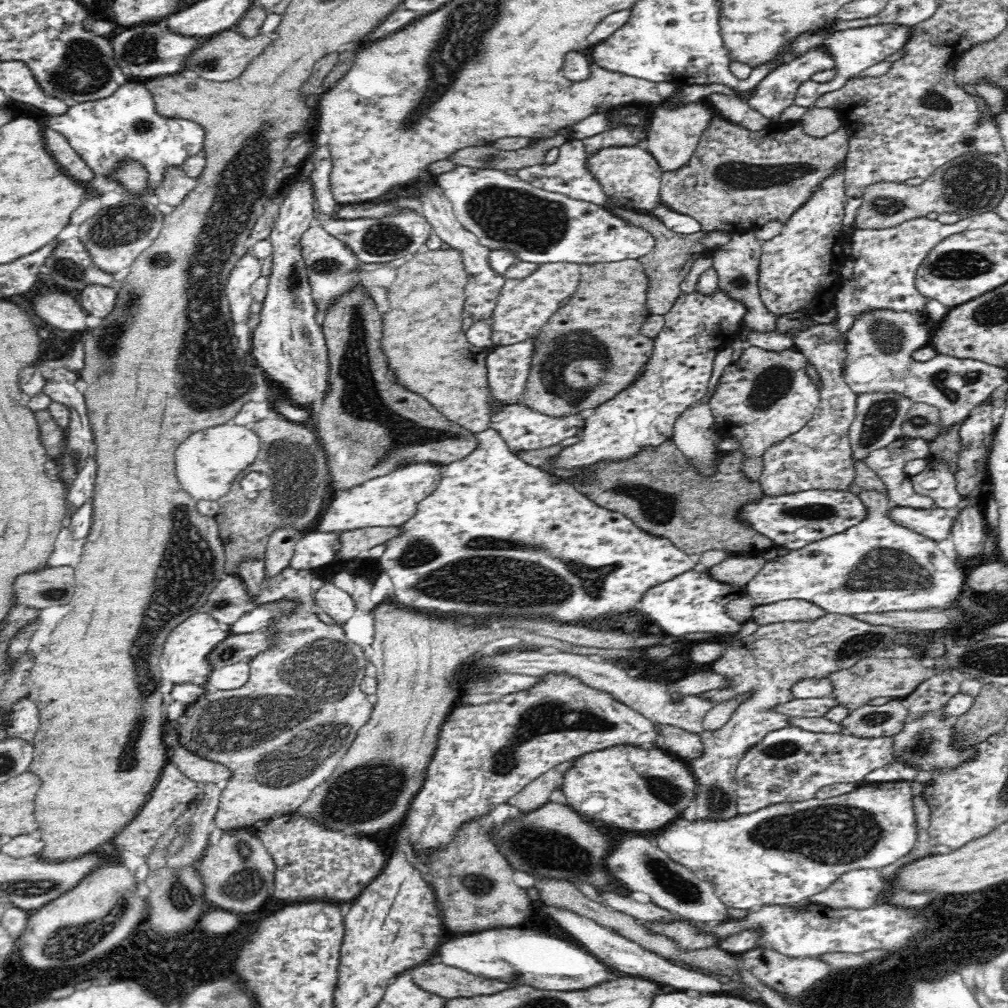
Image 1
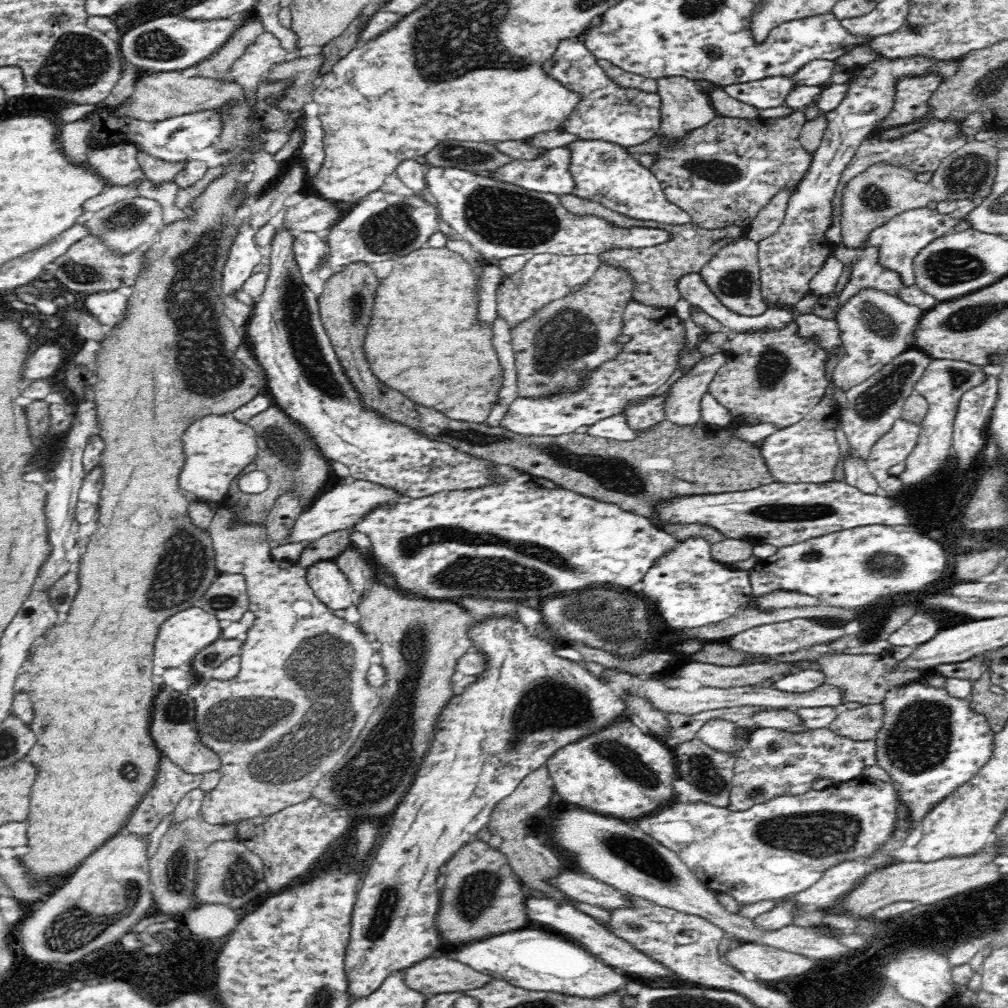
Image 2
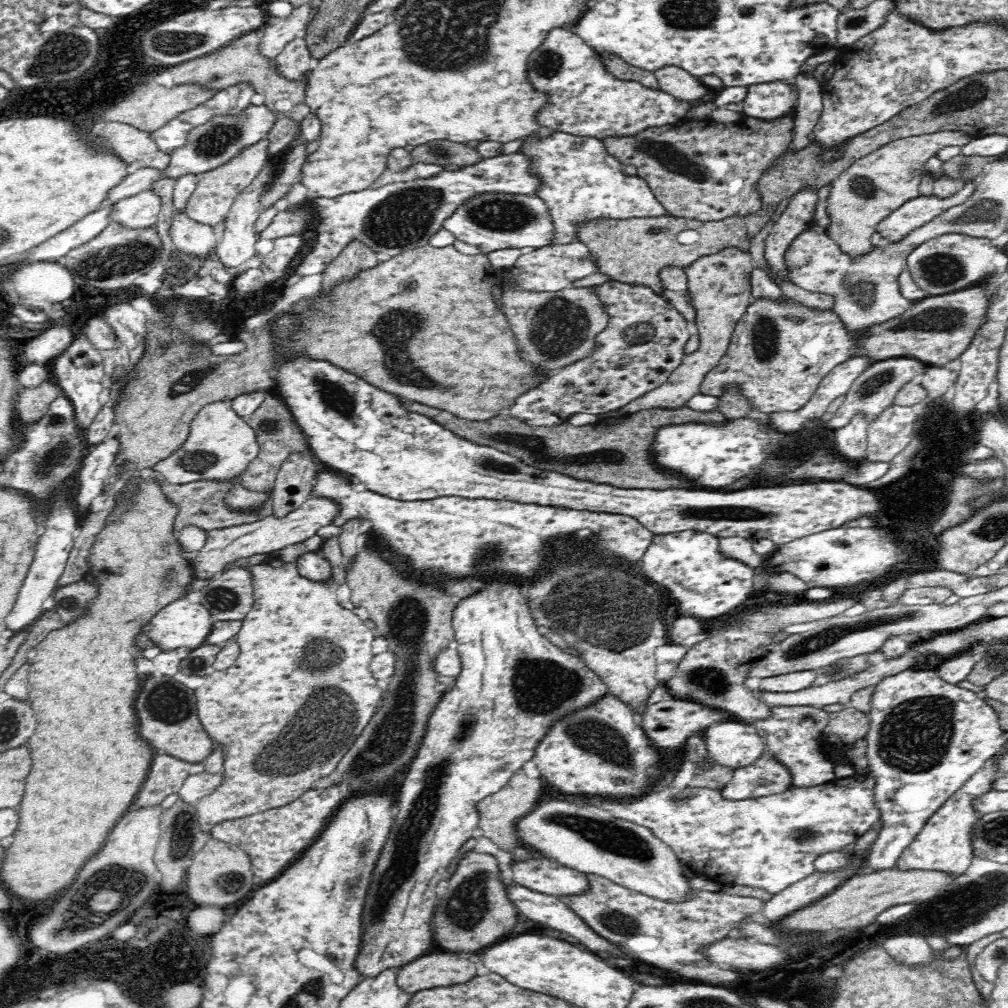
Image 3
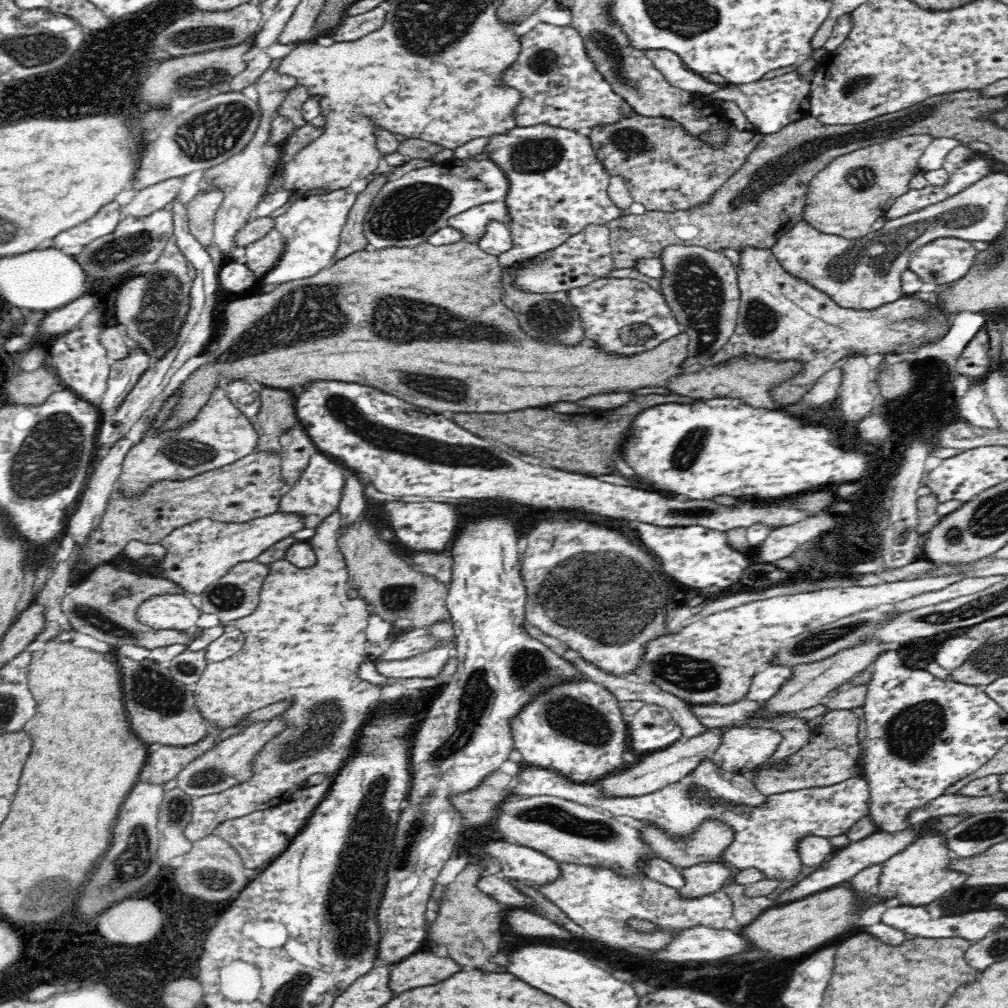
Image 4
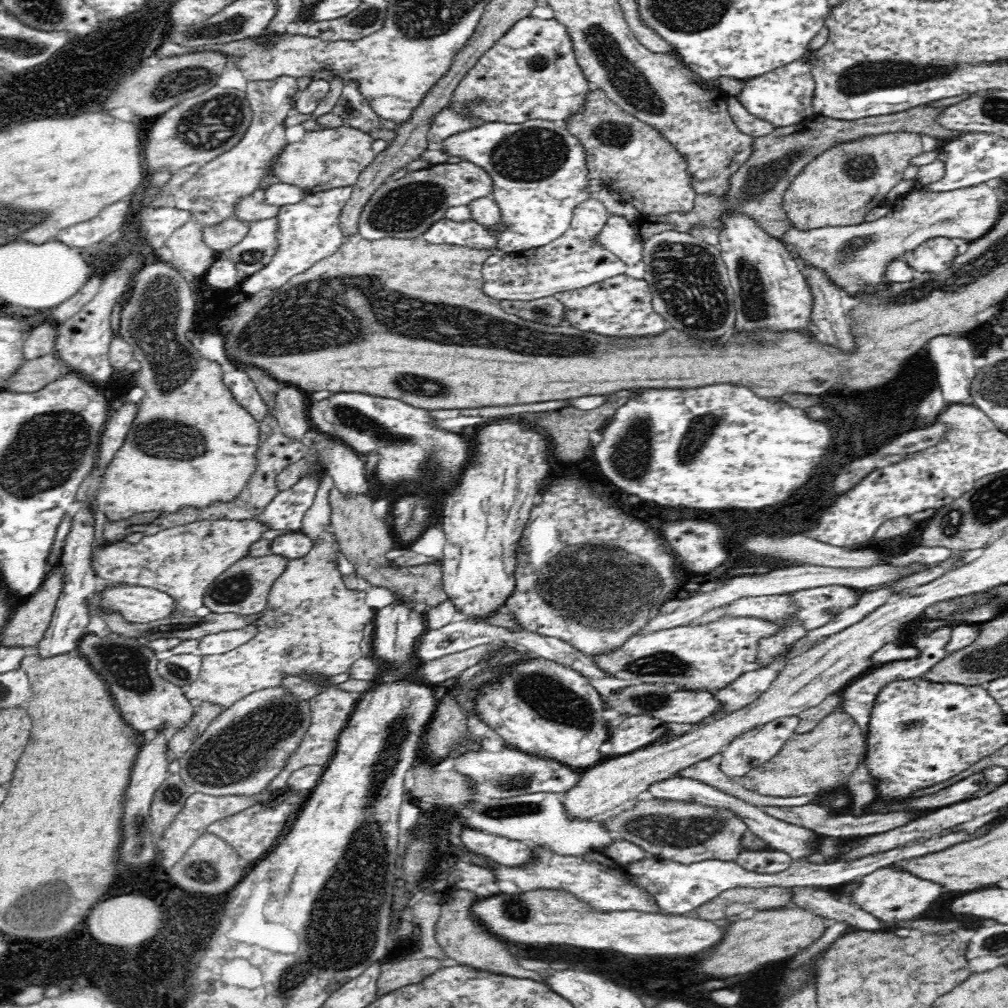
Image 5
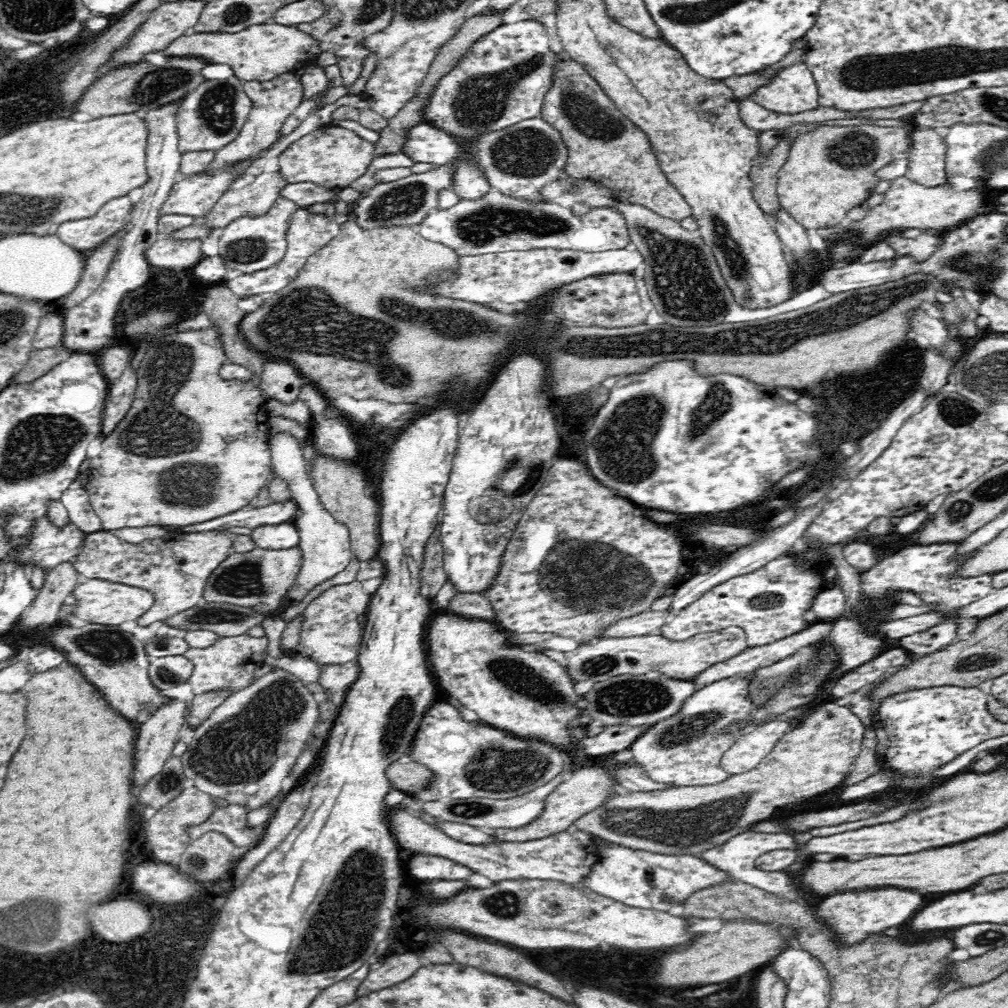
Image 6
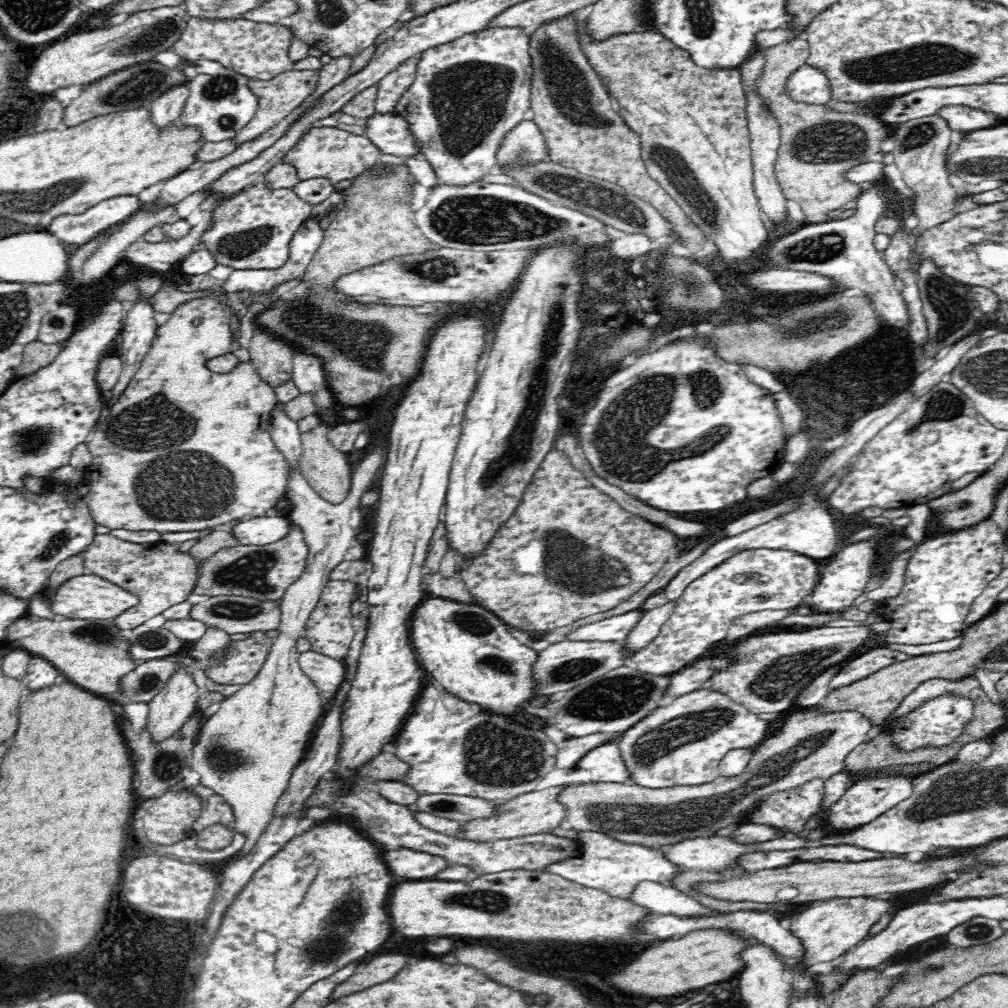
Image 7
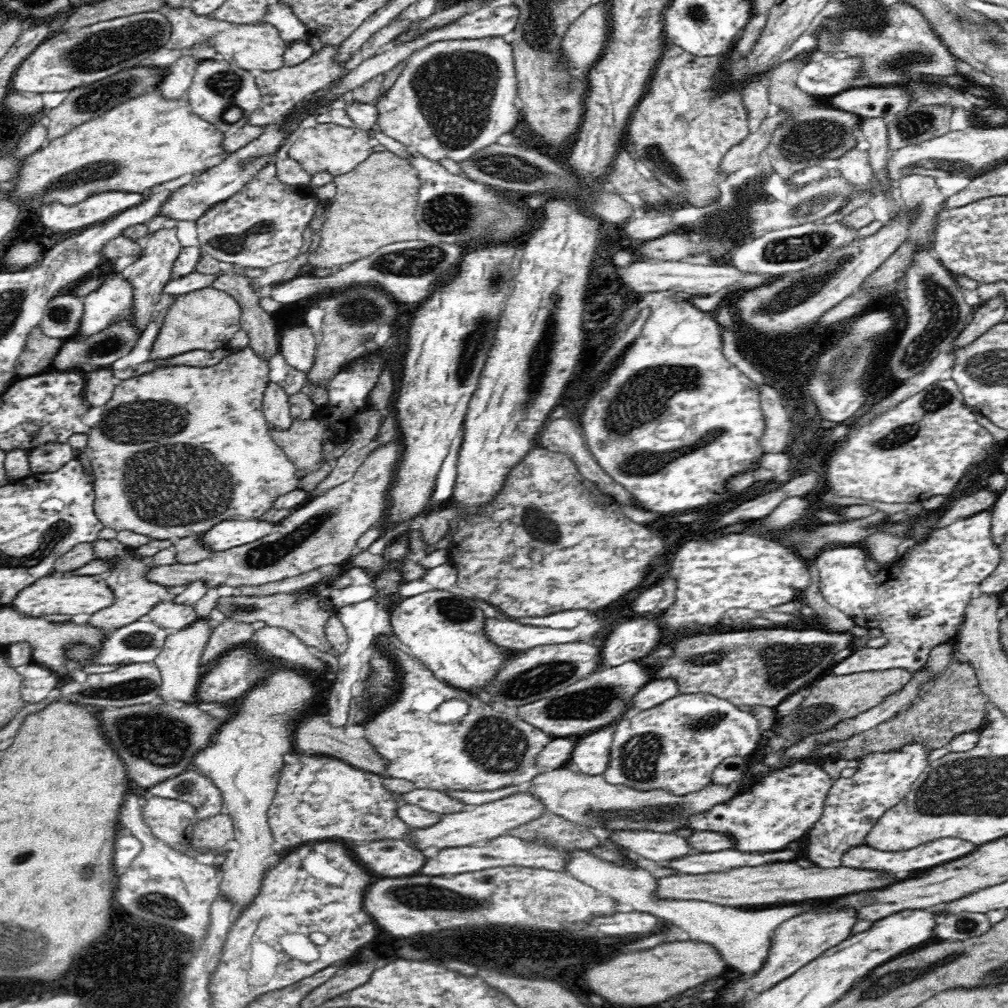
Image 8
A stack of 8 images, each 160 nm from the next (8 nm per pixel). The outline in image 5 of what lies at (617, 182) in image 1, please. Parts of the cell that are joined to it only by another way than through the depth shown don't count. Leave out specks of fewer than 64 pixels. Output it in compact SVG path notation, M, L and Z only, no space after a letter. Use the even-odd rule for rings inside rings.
M538 119L520 124L489 122L459 132L438 145L441 145L442 151L450 154L450 157L460 156L468 163L478 165L492 177L492 199L499 206L501 222L504 224L504 230L497 237L497 254L507 255L538 248L560 238L572 224L576 205L595 198L595 193L587 190L592 179L586 163L586 149L580 139L568 130L564 121Z

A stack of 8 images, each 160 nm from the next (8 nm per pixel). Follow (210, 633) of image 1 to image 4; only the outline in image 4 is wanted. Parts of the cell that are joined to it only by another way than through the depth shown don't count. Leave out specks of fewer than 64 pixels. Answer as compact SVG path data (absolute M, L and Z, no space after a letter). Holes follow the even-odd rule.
M182 592L148 597L138 606L136 616L152 629L186 632L196 626L201 613Z

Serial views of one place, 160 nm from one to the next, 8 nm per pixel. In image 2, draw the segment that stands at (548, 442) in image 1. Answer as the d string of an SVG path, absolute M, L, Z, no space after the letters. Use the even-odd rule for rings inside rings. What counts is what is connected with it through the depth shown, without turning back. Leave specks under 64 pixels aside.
M630 301L624 311L623 334L630 334L631 340L623 346L623 351L611 361L604 363L596 369L587 380L585 387L579 393L554 395L545 399L516 398L508 406L508 412L504 414L500 426L522 436L562 436L574 434L582 426L593 426L605 418L620 414L624 406L628 406L634 400L646 398L654 394L668 378L674 374L674 368L678 364L678 352L684 346L684 323L676 315L673 307L654 309L638 301Z

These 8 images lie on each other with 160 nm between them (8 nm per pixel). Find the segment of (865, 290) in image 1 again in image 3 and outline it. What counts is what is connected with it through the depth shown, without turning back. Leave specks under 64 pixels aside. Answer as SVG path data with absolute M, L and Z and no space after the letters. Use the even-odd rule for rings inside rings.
M974 182L965 184L963 189L952 198L937 198L936 196L920 196L904 203L876 226L875 232L890 243L897 243L910 232L930 224L936 216L942 216L944 211L956 205L968 202L976 191Z

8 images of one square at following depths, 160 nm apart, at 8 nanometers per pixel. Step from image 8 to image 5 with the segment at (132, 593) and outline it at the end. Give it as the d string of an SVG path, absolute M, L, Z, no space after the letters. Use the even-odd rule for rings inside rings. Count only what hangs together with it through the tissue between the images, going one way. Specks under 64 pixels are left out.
M196 520L184 526L143 536L138 544L120 541L93 552L93 571L108 583L145 585L172 596L178 613L194 612L203 605L204 592L218 576L250 554L250 546L270 530L261 520Z

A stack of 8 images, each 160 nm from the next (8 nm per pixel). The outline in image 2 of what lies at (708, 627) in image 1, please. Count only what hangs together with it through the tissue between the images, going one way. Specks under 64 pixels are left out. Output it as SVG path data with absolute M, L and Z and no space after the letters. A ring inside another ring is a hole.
M689 538L664 555L633 589L654 604L669 630L702 628L734 616L739 607L752 598L748 571L730 569L712 559L710 543Z

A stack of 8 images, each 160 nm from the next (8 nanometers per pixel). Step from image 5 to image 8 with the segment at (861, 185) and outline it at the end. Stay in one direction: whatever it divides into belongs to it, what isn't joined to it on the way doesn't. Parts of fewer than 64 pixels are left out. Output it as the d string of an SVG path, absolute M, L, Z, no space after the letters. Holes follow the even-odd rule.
M800 55L778 62L772 67L769 74L768 94L772 104L779 107L780 112L786 113L786 121L774 130L768 147L765 149L770 168L782 177L790 191L798 192L805 185L788 183L791 177L813 166L817 166L824 160L842 158L850 150L856 150L860 146L858 137L853 133L861 123L861 116L840 108L834 108L825 102L817 101L798 89L796 76L800 69L808 63L808 60Z

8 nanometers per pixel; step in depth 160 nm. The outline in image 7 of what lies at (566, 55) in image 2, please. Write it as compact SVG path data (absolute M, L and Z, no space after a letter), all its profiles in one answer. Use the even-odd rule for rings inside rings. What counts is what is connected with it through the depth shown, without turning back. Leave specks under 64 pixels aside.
M492 26L487 29L472 32L464 36L460 36L448 44L443 44L437 47L429 48L423 52L417 64L416 78L413 80L412 86L400 97L395 108L395 113L402 118L405 118L411 124L411 131L413 136L419 140L422 155L432 166L436 172L438 180L444 185L448 186L470 186L476 182L482 182L485 176L494 175L498 172L498 165L496 161L496 153L498 153L500 142L504 136L512 130L519 122L529 117L532 96L532 79L533 66L530 56L531 34L526 33L523 28L517 26ZM808 65L799 66L786 80L786 95L806 105L828 105L832 102L828 77Z

